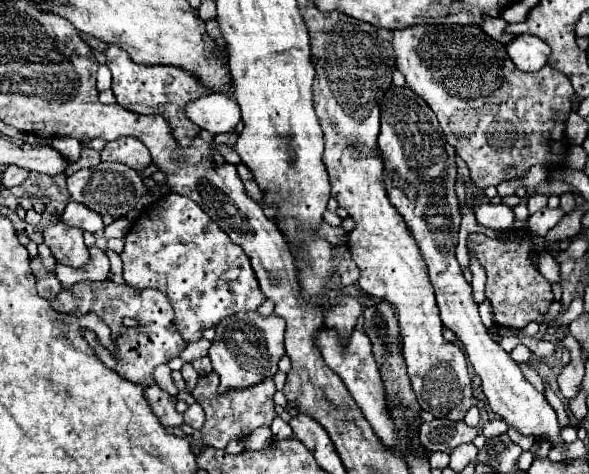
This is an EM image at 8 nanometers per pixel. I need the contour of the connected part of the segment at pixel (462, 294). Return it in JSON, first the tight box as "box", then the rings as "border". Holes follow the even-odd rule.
{"box":[378,87,560,445],"border":[[[392,87],[384,95],[382,101],[382,125],[378,135],[378,147],[386,155],[388,175],[386,191],[390,203],[402,215],[412,239],[416,241],[420,253],[424,255],[430,283],[436,293],[440,319],[446,327],[454,331],[458,341],[466,349],[466,357],[474,369],[474,373],[482,379],[482,391],[490,403],[490,409],[498,413],[510,427],[516,427],[520,433],[536,439],[550,441],[556,445],[560,441],[560,425],[556,419],[556,411],[550,407],[546,397],[536,391],[524,377],[516,361],[488,335],[484,327],[478,305],[472,299],[472,287],[464,279],[462,269],[456,261],[456,245],[458,245],[458,229],[460,229],[460,205],[454,191],[456,183],[456,151],[446,141],[446,135],[434,115],[434,111],[408,87]],[[392,171],[402,175],[410,185],[418,187],[420,195],[416,201],[410,201],[402,189],[396,189],[390,181]]]}

